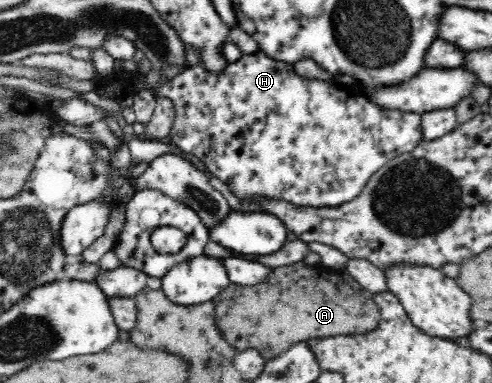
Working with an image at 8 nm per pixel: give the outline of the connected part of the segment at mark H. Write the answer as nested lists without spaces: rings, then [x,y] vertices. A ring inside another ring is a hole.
[[[258,50],[251,54],[243,54],[242,59],[238,59],[234,63],[228,63],[222,75],[214,75],[196,64],[186,67],[179,74],[163,83],[163,86],[158,89],[160,91],[155,93],[155,97],[168,97],[174,102],[174,123],[166,141],[176,145],[182,151],[200,158],[211,173],[226,183],[234,195],[243,202],[251,202],[253,195],[260,195],[282,199],[295,206],[323,208],[338,207],[356,199],[376,171],[386,163],[397,159],[399,155],[414,151],[423,140],[422,114],[376,104],[372,100],[368,100],[366,95],[354,91],[352,88],[330,85],[321,80],[300,77],[294,73],[292,66],[293,64],[290,63],[270,59]]]

